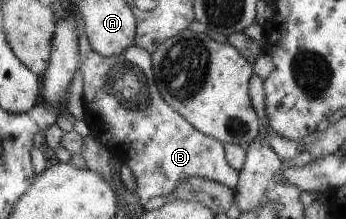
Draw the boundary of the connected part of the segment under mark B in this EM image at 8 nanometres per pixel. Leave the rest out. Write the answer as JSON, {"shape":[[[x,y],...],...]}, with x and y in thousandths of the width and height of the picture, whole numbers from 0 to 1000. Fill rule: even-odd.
{"shape":[[[246,151],[234,164],[234,329],[240,397],[246,402],[246,553],[263,575],[266,616],[315,676],[329,726],[353,726],[396,817],[393,886],[413,913],[436,913],[448,895],[488,895],[500,886],[529,817],[587,808],[665,849],[679,877],[688,868],[697,785],[679,776],[653,717],[653,658],[587,612],[561,566],[512,511],[471,447],[448,365],[445,283],[439,247],[396,210],[376,210],[355,247],[329,260],[301,260],[263,210],[260,174]]]}

